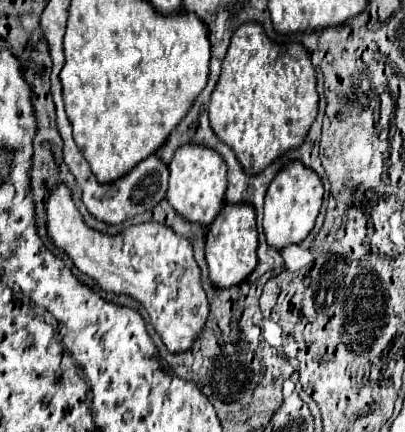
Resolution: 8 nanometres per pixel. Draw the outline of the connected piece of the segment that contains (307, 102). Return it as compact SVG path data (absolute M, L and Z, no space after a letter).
M248 22L248 24L240 26L232 34L232 42L230 42L226 58L222 62L222 74L212 92L208 112L210 112L210 128L222 142L226 142L234 150L244 172L248 176L260 174L266 166L276 162L284 152L294 150L304 142L304 138L318 114L316 72L310 64L310 54L300 44L286 46L286 48L276 46L266 36L262 24L258 24L258 22Z

